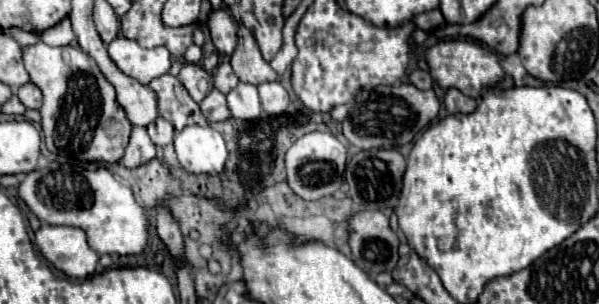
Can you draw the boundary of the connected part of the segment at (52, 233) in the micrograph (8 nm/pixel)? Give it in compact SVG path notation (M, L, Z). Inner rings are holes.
M42 224L34 242L42 256L70 278L88 278L96 272L98 254L86 244L86 234L80 228Z

